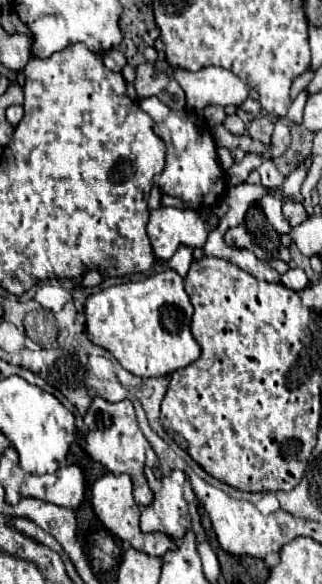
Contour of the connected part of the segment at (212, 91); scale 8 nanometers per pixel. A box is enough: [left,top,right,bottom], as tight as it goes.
[170,66,248,114]

